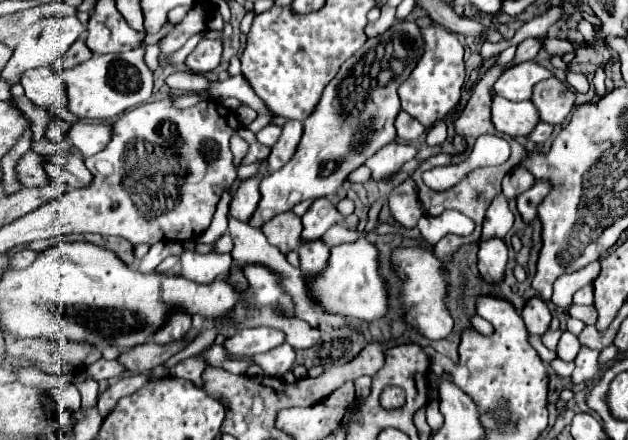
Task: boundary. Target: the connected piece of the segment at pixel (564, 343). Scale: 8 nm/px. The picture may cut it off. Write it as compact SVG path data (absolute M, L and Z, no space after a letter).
M564 331L562 337L560 337L560 343L558 343L558 351L556 353L558 353L558 357L562 361L574 359L578 355L578 339L576 339L576 335L572 335L570 331Z

